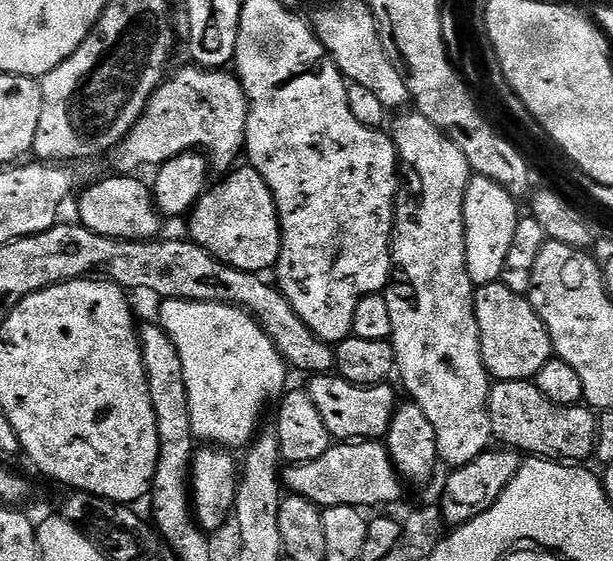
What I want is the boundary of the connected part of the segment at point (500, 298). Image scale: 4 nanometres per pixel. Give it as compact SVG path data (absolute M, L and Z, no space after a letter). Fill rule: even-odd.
M501 281L490 282L486 286L477 287L474 291L474 315L478 321L478 339L482 345L482 363L486 365L486 371L491 379L507 382L516 380L525 382L537 379L540 368L549 362L552 357L550 333L546 325L540 320L540 316L534 311L534 305L529 297L517 294L502 285Z

